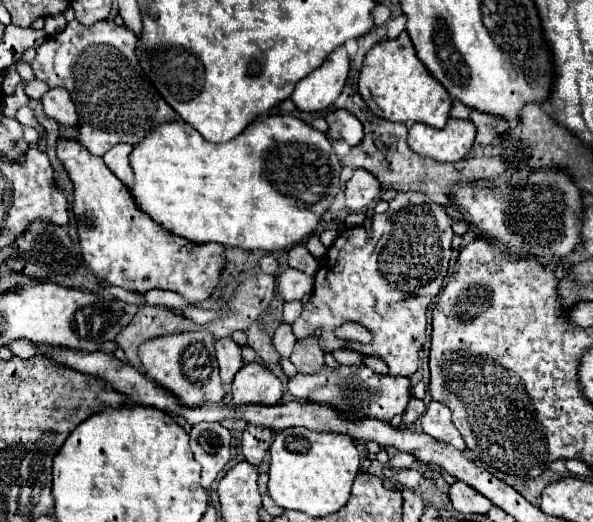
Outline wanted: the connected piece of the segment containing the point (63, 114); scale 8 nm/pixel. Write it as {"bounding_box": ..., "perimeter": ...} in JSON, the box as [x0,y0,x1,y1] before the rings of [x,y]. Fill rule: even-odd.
{"bounding_box":[43,89,79,127],"perimeter":[[[49,89],[43,99],[43,109],[49,117],[53,117],[59,125],[65,125],[65,127],[75,127],[79,117],[77,117],[77,109],[75,109],[75,103],[71,101],[67,89]]]}

